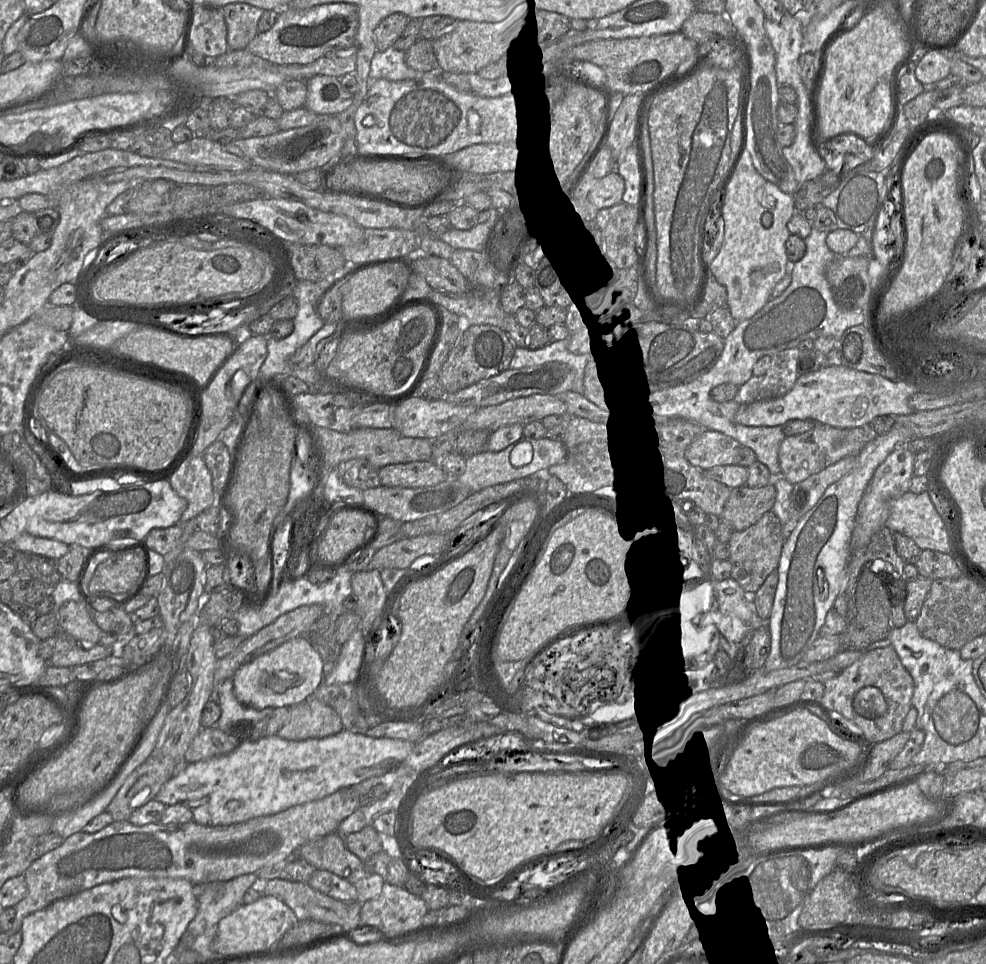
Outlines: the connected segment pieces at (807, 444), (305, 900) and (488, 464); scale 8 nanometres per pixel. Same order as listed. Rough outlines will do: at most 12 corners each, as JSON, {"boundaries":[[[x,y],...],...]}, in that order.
{"boundaries":[[[817,423],[786,437],[781,475],[795,485],[877,437],[870,424]],[[271,879],[264,894],[298,920],[360,926],[361,903],[336,900],[308,883]],[[523,436],[467,458],[470,493],[564,462],[561,440]]]}

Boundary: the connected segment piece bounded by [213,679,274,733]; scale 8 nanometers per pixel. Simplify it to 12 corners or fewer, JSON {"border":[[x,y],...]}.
{"border":[[232,679],[219,684],[221,715],[213,727],[225,733],[240,720],[261,720],[274,708],[256,709],[235,696]]}

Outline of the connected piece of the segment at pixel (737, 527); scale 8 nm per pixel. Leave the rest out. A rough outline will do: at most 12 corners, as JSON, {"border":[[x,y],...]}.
{"border":[[773,484],[731,491],[719,518],[744,531],[772,511]]}

